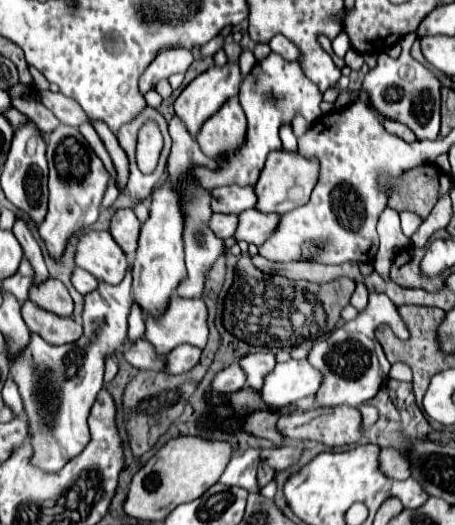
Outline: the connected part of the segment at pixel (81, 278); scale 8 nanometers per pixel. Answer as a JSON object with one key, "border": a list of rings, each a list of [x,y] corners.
{"border":[[[79,267],[73,269],[73,273],[71,273],[71,283],[73,283],[73,287],[75,287],[81,295],[87,295],[87,293],[91,293],[91,291],[97,289],[97,279],[91,277],[91,273],[87,273],[87,271],[79,269]]]}

